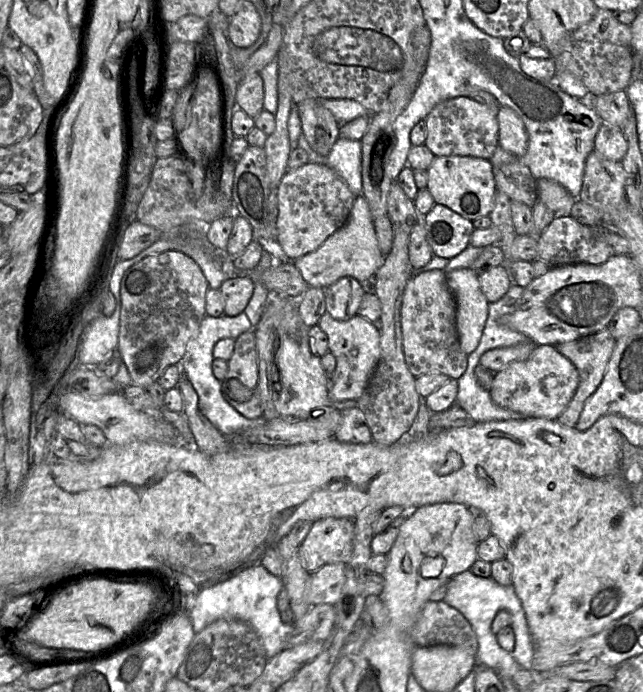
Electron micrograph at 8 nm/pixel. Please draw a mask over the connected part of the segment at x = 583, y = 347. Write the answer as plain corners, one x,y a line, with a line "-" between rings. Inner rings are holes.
605,328
594,334
555,346
575,366
579,374
578,388
566,409
558,417
560,424
567,427
575,427
585,402
597,390
604,378
615,342
616,340
612,337
608,329

